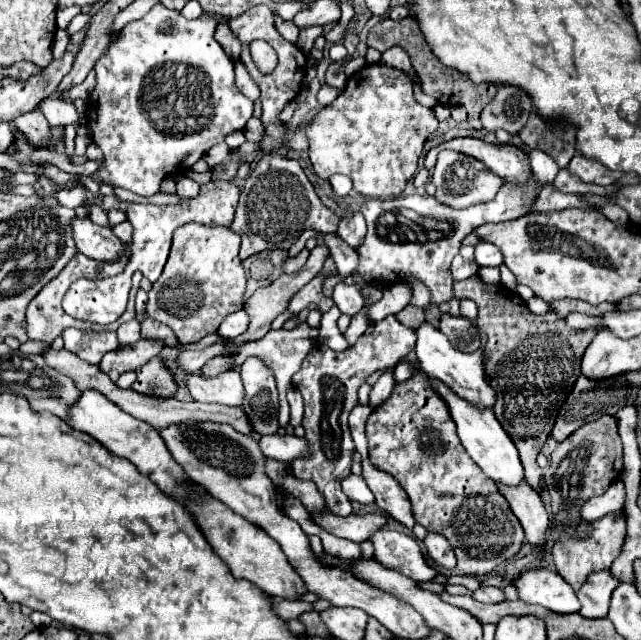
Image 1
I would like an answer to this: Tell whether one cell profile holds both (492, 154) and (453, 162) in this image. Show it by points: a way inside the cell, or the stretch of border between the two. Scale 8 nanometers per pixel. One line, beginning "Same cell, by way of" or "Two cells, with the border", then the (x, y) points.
Two cells, with the border (432, 173), (436, 166), (438, 155), (442, 151), (452, 150), (478, 159), (492, 173), (499, 175), (505, 182)

